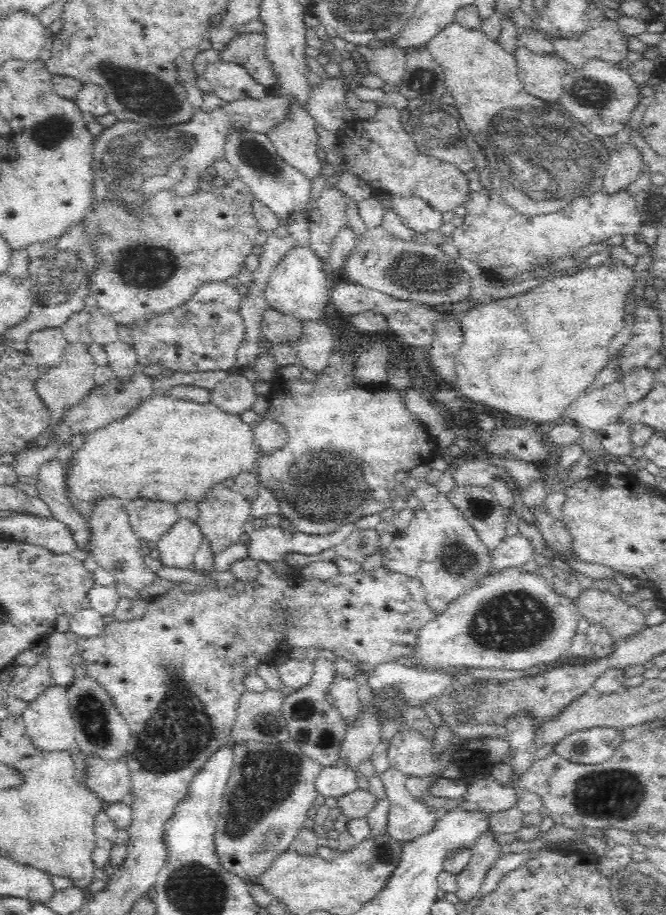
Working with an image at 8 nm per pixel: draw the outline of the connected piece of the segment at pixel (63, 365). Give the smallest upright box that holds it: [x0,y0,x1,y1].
[33,343,96,420]

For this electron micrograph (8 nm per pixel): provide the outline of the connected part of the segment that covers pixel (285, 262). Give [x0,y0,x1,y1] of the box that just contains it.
[264,247,333,320]

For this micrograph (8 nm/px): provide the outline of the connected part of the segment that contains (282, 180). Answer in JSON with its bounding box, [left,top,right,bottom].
[223,120,312,221]

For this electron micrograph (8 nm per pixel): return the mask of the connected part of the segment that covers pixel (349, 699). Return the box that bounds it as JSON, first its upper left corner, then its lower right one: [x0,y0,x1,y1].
[329,674,365,727]

